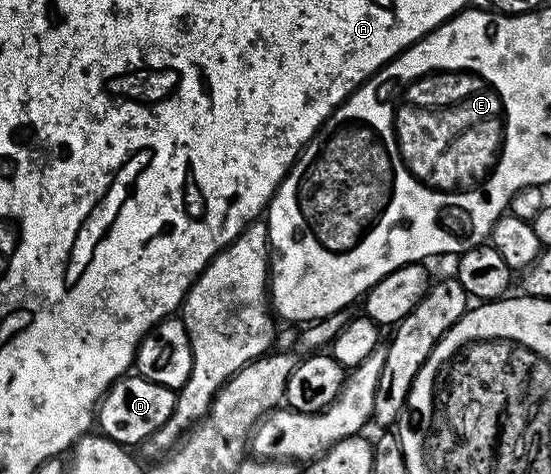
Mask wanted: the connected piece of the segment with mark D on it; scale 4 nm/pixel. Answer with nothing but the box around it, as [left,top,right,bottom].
[95,375,177,447]

